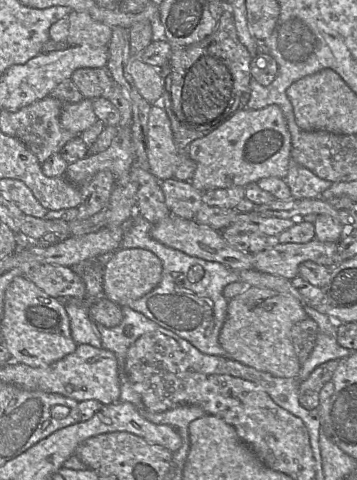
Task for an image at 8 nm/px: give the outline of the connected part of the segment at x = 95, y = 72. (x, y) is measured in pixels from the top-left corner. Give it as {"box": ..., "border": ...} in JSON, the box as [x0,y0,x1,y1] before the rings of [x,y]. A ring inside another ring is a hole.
{"box":[71,68,114,99],"border":[[[79,68],[71,77],[84,98],[96,99],[107,97],[114,85],[108,69],[104,68]]]}

